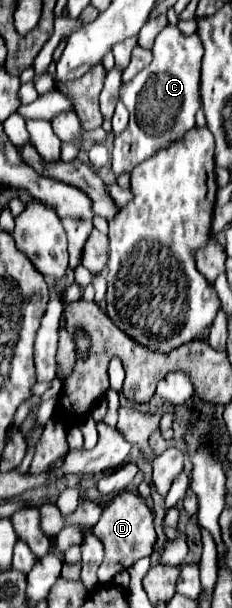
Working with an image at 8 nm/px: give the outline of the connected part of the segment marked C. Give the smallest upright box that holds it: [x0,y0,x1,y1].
[112,25,204,175]

